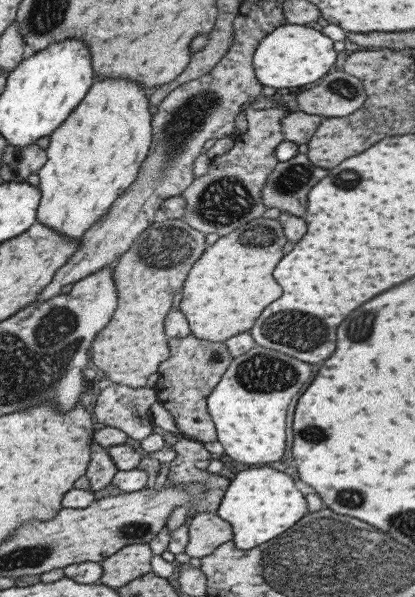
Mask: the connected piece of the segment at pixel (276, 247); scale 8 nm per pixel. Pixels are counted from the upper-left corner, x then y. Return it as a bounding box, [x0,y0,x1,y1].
[180,216,286,342]

